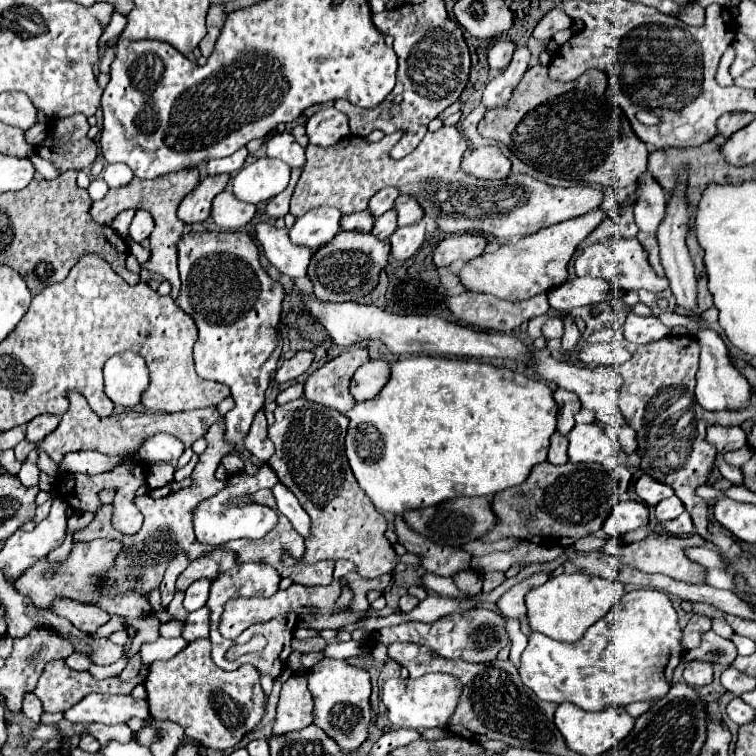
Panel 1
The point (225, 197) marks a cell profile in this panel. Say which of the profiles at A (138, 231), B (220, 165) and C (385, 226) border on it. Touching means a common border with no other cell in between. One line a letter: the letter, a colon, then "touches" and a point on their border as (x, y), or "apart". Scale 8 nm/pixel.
A: apart
B: apart
C: apart

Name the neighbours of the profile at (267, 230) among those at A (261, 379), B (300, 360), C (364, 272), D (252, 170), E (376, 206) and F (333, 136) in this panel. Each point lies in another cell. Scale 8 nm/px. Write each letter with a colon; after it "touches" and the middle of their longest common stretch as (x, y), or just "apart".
A: touches (254, 239)
B: apart
C: touches (308, 263)
D: apart
E: apart
F: apart

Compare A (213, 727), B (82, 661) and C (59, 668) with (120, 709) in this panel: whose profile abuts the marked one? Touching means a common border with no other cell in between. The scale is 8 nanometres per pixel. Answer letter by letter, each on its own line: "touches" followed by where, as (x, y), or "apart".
A: touches (148, 707)
B: apart
C: touches (90, 694)

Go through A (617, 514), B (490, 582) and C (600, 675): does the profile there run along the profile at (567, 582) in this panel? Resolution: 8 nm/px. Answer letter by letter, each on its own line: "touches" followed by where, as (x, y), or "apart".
A: apart
B: apart
C: touches (585, 630)

